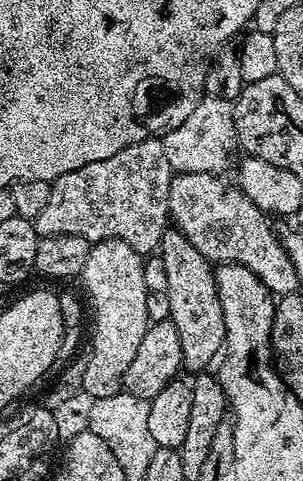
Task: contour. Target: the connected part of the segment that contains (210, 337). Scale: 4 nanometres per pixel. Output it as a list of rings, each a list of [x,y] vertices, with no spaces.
[[[168,230],[165,231],[164,236],[160,239],[160,247],[158,249],[158,255],[160,256],[162,263],[166,266],[166,279],[167,279],[167,289],[169,290],[169,300],[170,300],[170,310],[168,319],[171,320],[174,330],[178,330],[178,339],[180,345],[182,345],[182,362],[184,363],[184,368],[187,371],[192,371],[192,374],[200,374],[208,368],[217,363],[218,357],[223,353],[224,350],[224,339],[226,338],[226,322],[222,318],[222,302],[218,298],[218,290],[216,289],[216,273],[214,271],[213,265],[204,257],[202,254],[198,254],[198,250],[194,250],[194,246],[179,230]]]

